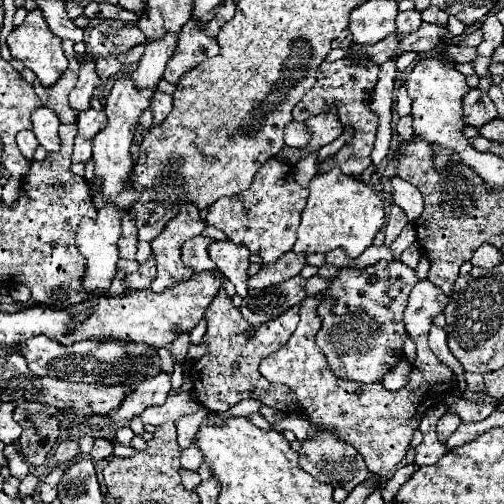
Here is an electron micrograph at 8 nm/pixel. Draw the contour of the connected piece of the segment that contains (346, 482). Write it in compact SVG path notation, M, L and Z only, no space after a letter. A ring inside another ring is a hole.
M323 427L323 433L311 441L303 441L303 449L299 451L299 463L301 467L325 483L339 483L345 487L345 491L353 491L359 483L367 479L367 465L363 457L357 453L355 447L339 441L331 431Z

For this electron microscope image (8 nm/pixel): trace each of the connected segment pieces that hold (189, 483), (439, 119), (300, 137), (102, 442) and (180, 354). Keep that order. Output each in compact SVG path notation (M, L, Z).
M181 469L179 473L181 473L181 479L183 479L183 487L185 487L185 489L191 489L191 491L193 491L193 489L201 483L201 477L199 477L199 473L197 473L197 471Z
M425 58L419 61L411 70L405 80L408 94L413 99L413 129L419 133L425 141L437 145L435 165L445 167L449 161L445 159L445 153L465 153L469 141L461 135L463 129L463 109L461 99L469 91L469 85L465 81L465 75L461 75L457 69L453 69L451 63L439 61L439 59Z
M291 121L285 127L285 145L289 145L289 147L301 147L305 143L307 143L305 125L303 123L297 123L297 121Z
M95 439L93 451L91 451L91 457L93 459L105 459L111 453L113 453L113 443L109 439Z
M183 333L183 337L177 337L177 339L171 343L173 361L175 361L175 363L183 363L185 357L187 357L187 349L189 349L189 335Z

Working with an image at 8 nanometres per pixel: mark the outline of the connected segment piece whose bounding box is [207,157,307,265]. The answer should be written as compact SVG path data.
M271 157L255 173L251 187L235 197L223 197L209 207L207 223L225 231L229 241L241 243L251 253L257 253L263 259L263 265L271 265L293 249L305 199L307 189L301 189L293 181L293 167Z

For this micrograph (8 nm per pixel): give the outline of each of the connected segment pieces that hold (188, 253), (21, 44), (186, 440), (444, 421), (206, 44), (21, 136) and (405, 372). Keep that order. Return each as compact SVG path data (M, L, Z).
M197 235L193 239L189 239L183 249L181 249L181 257L183 257L183 263L187 263L195 273L201 273L201 271L213 271L215 269L215 263L209 259L209 253L207 253L207 247L213 243L213 239L209 237L203 237L203 235Z
M33 9L27 13L23 25L15 27L11 31L11 35L7 37L7 45L11 49L11 57L17 61L23 61L23 65L29 67L37 75L41 85L45 85L45 87L55 85L67 69L67 59L65 59L65 53L61 47L61 39L49 31L47 21L39 9Z
M203 409L199 413L193 413L193 415L187 415L187 417L181 417L177 421L177 433L179 433L177 443L179 443L181 449L187 449L193 443L195 433L197 433L197 429L199 429L201 419L205 417L205 413L207 413L207 409Z
M445 413L437 423L437 437L445 443L447 437L461 425L461 417L455 413Z
M191 17L183 31L179 33L179 41L177 41L177 49L171 57L171 61L167 63L165 69L165 79L171 83L179 83L181 75L203 63L207 57L213 57L215 53L219 53L219 45L215 37L209 37L205 33L205 23L203 21L195 21L195 17Z
M20 131L17 134L16 141L21 153L23 153L29 161L33 161L34 153L37 147L39 147L39 141L35 139L33 131Z
M401 359L399 365L383 377L383 387L395 389L395 391L403 389L409 383L409 371L411 371L411 363L407 359Z

